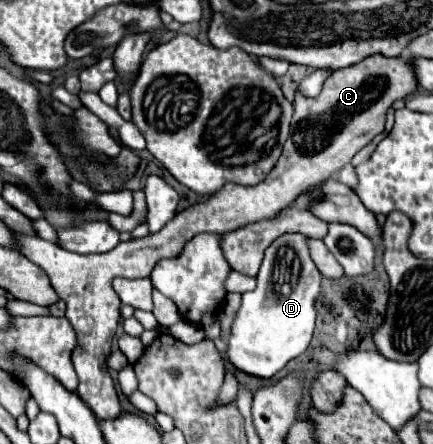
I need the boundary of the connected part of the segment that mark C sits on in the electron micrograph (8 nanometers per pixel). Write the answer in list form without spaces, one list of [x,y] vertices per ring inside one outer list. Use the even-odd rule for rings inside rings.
[[[373,54],[349,68],[341,68],[331,74],[319,96],[309,98],[299,90],[295,92],[295,114],[291,120],[291,134],[283,146],[279,164],[269,172],[267,180],[255,186],[227,184],[207,202],[189,206],[175,214],[159,232],[143,238],[131,238],[117,244],[105,254],[75,254],[59,248],[39,236],[17,234],[17,242],[25,258],[41,266],[59,298],[67,302],[67,320],[75,328],[77,346],[73,352],[73,366],[79,376],[79,396],[101,420],[115,418],[121,412],[117,390],[109,374],[107,358],[111,354],[111,342],[119,324],[121,300],[113,290],[115,276],[149,276],[151,268],[167,256],[175,256],[183,244],[199,232],[231,232],[235,228],[273,218],[277,212],[287,208],[295,196],[307,192],[315,184],[331,178],[337,170],[351,162],[351,158],[367,146],[377,134],[385,130],[387,110],[395,100],[403,100],[417,90],[417,76],[409,54],[387,58]]]

